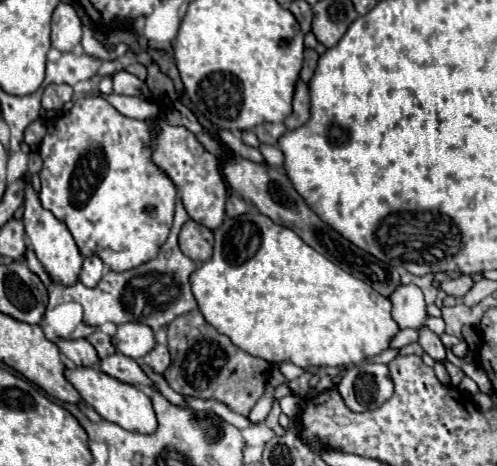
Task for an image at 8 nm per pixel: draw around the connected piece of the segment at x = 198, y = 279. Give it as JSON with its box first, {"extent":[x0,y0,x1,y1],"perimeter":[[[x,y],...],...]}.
{"extent":[190,211,400,369],"perimeter":[[[258,211],[224,219],[222,227],[214,231],[212,259],[192,273],[190,283],[198,309],[208,323],[228,335],[236,347],[268,363],[290,361],[302,369],[352,367],[386,351],[392,337],[400,331],[398,323],[392,319],[392,301],[388,297],[372,291],[368,283],[342,271],[308,247],[292,229],[272,223]]]}

